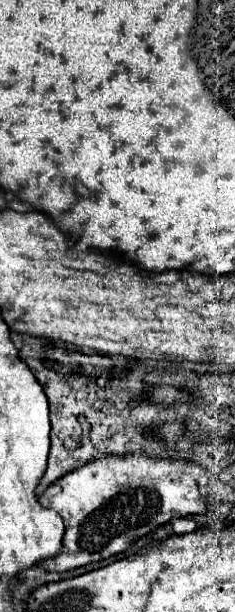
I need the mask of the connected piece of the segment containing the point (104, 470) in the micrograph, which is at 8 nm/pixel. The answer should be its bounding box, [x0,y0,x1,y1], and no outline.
[40,455,210,573]

